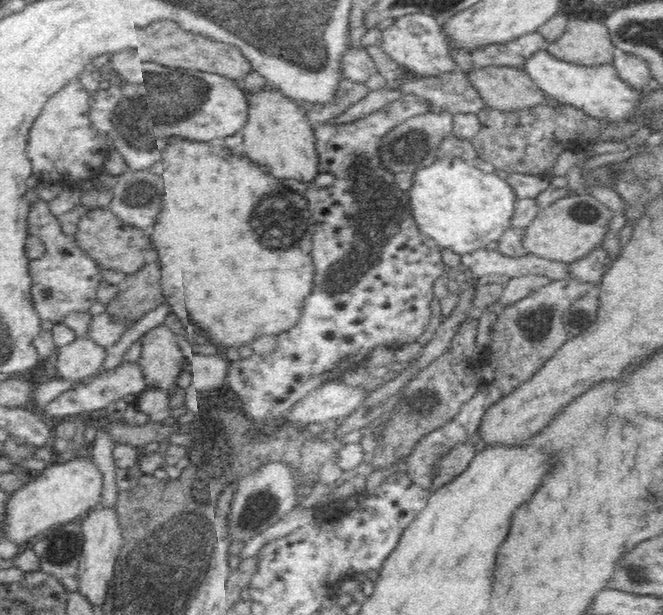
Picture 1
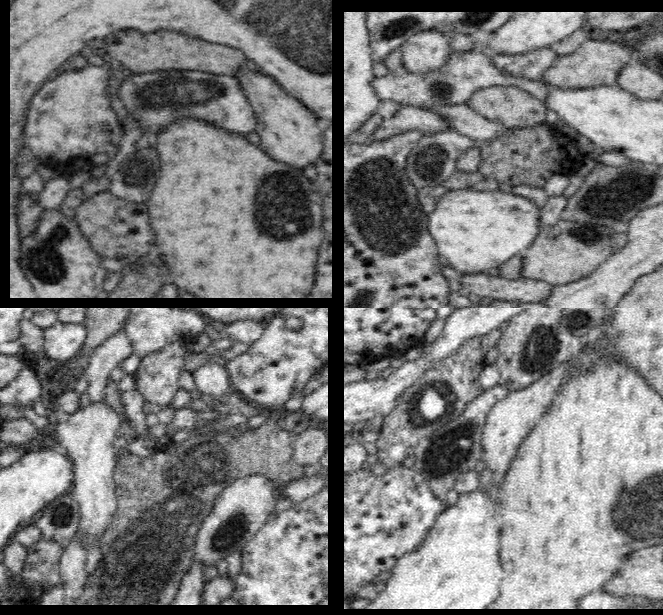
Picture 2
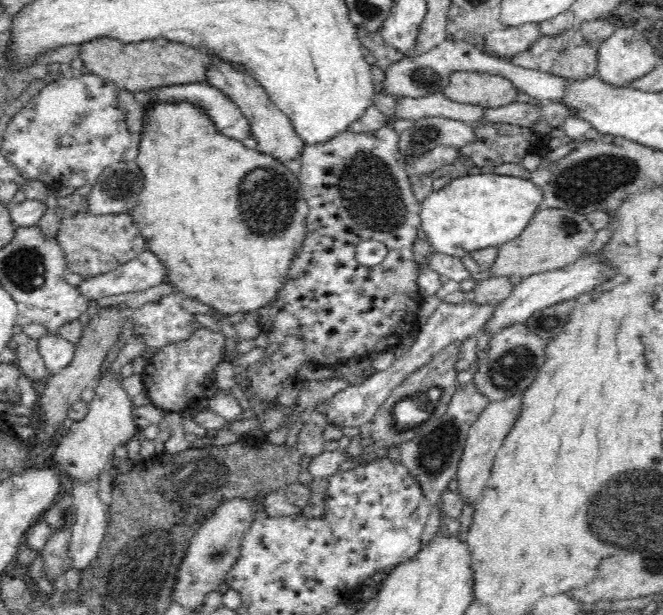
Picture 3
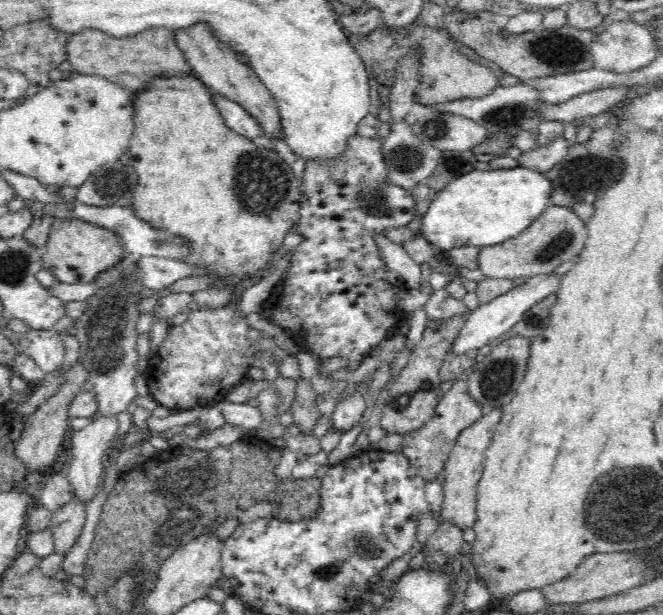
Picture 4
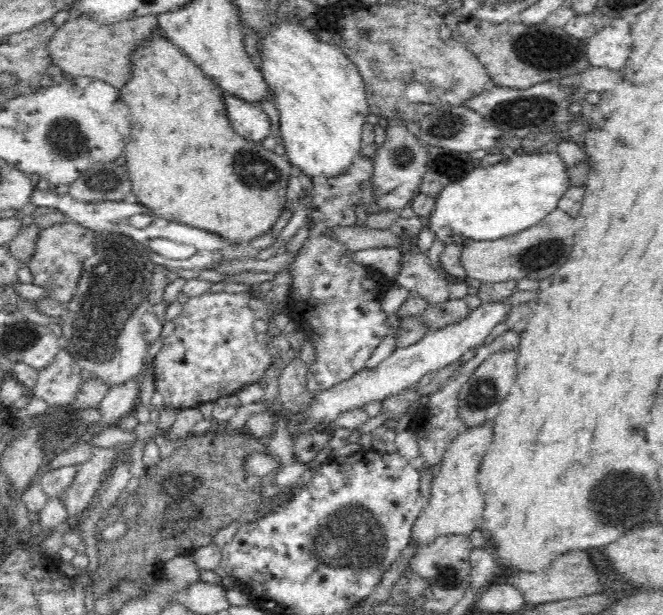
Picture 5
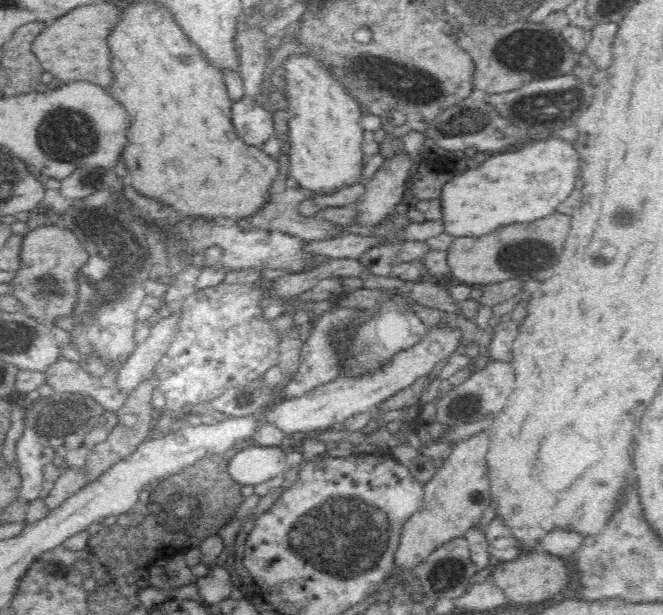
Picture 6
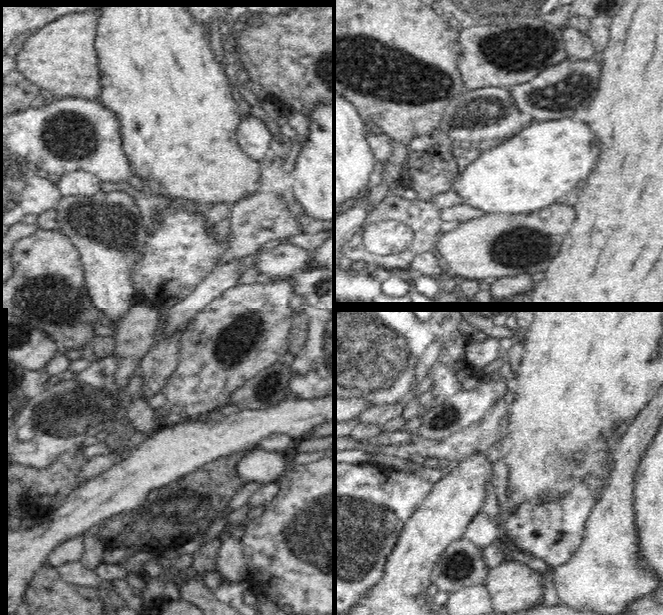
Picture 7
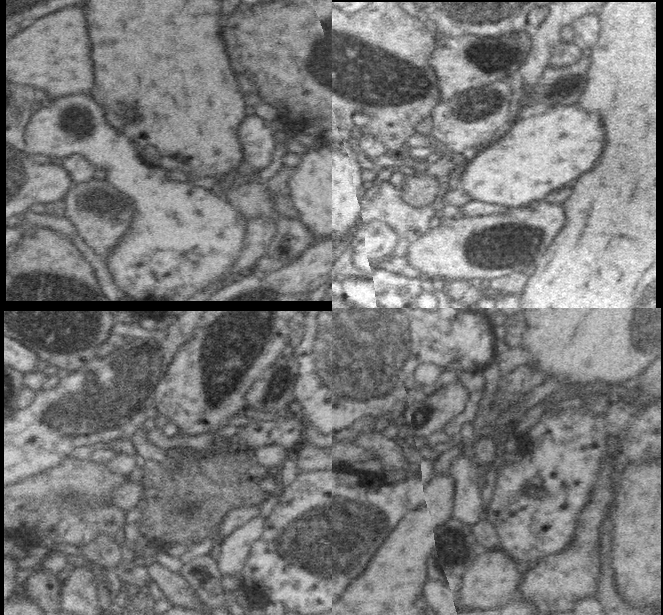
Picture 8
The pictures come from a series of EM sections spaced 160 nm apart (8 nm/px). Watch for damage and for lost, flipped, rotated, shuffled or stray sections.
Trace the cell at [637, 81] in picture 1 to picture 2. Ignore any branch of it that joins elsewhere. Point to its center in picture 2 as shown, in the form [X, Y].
[639, 79]

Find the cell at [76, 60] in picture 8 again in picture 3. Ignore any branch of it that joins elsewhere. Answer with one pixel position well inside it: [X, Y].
[141, 66]

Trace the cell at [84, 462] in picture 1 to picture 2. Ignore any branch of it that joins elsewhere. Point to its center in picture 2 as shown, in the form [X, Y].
[13, 495]

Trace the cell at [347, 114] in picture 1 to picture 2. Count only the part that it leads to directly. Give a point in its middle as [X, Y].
[409, 119]

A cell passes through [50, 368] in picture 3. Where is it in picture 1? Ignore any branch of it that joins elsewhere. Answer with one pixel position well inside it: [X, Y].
[82, 358]

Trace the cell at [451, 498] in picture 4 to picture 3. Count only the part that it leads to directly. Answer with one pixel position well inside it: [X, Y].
[485, 438]

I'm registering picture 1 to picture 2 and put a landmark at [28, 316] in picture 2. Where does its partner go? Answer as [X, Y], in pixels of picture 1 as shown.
[34, 337]

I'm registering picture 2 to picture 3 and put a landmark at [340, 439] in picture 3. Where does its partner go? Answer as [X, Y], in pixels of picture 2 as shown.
[352, 433]

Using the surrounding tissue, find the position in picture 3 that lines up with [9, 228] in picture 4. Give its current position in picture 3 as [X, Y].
[9, 228]

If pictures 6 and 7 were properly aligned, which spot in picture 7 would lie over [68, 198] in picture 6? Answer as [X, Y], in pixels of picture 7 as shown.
[71, 204]

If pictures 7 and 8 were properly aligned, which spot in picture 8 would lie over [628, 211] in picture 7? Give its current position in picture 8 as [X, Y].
[615, 211]

